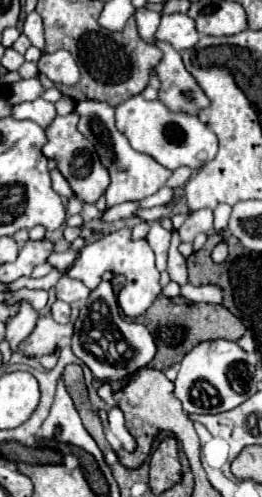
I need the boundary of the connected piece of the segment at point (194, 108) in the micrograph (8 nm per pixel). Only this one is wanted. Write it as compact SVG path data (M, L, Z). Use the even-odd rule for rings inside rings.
M169 43L157 45L163 51L161 63L155 67L161 81L159 99L173 111L197 115L197 111L209 105L209 99L205 97L205 93L201 93L201 87L197 85L197 81L193 81L193 75L185 69L181 53L175 51Z

